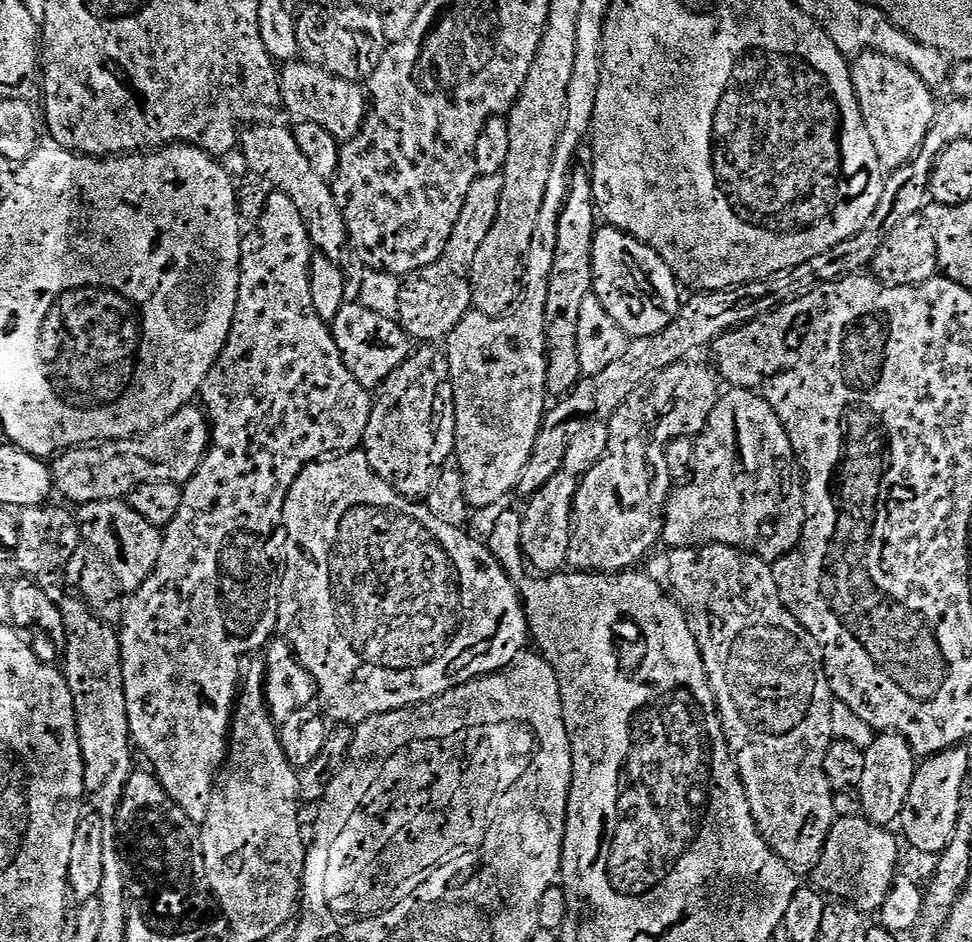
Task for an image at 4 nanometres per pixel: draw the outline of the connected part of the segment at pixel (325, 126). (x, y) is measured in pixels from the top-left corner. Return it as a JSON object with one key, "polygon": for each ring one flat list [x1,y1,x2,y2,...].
{"polygon":[[288,62,280,72,280,89,284,98,284,108,292,116,317,124,324,132,329,132,339,142,352,140,364,127,365,117,370,111,370,100,355,80,343,80,334,73,307,62]]}

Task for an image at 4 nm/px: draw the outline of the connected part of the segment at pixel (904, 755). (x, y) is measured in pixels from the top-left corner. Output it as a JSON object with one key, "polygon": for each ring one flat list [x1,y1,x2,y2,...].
{"polygon":[[884,730,876,741,871,741,868,757,870,770,866,770,866,782,862,789,864,795,863,811,879,824,896,826,903,821,914,794,914,782,922,763,922,749,915,738,903,730]]}

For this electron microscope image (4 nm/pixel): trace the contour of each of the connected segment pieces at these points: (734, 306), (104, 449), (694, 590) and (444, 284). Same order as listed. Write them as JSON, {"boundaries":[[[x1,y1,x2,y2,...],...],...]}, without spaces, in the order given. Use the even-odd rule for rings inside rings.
{"boundaries":[[[848,246,836,248,833,252,822,254,817,260,812,261,812,263,810,264,801,264,799,268,791,268,790,270,779,272,778,274,774,274,773,276,767,276,766,278,762,278,761,280,752,280,749,284,740,284,736,288,727,288,727,290,725,290,724,292,701,292,699,294,689,295,689,300,687,297,687,299,685,299,683,303,681,303,680,313,676,315,676,317,674,318,674,322,670,322,670,326,666,326,666,330,658,330,658,334,635,337,635,339,633,339,631,343,629,343,626,354,622,354,622,358,618,358,618,362,612,363,611,366,606,366,606,370,601,370,600,373,594,374,593,376,581,375,580,381,577,382,577,384,568,391,568,394,566,396,559,397,559,399,557,399,555,403,553,403,551,407,549,407,547,411,545,411,544,420,540,424,540,429,538,430,538,438,534,442,534,450,530,454,530,458,528,459,528,461,526,462,526,466,522,470,522,478,520,479,520,486,518,489,519,495,522,494,524,495,524,498,530,498,531,496,533,496,533,494,535,494,535,492,537,492,538,490,542,490,542,486,546,486,546,482,550,482,550,478,554,478,554,474,558,474,559,472,562,472,564,470,564,459,566,458,566,450,570,446,570,441,575,438,575,436,577,436,579,432,581,432,582,429,585,428,585,426,590,426,590,422,602,422,603,424,607,424,608,421,614,418,614,414,618,414,618,406,622,406,624,403,626,403,630,398,630,394,634,394,634,390,638,390,642,387,642,385,648,384,662,370,666,370,670,366,674,366,675,364,687,361,689,358,695,357,692,355,694,355,695,352,699,350,699,348,704,348,707,346,707,344,708,347,715,345,716,340,720,336,725,336,727,332,732,332,736,328,740,328,743,324,749,324,751,320,757,320,758,318,762,318,763,316,771,316,772,313,776,311,776,309,781,308,782,306,786,306,787,304,792,304,795,300,797,300,798,297,800,297,800,295,815,288,818,283,818,278,823,277,825,274,835,273,837,269,839,269,836,268,839,266,839,264,846,263,847,260,850,259,852,256,852,252,850,249,851,247]],[[190,403,149,432,141,432,127,440,70,448,57,455,51,465,54,488,69,500,69,505,79,506,86,502,123,500,143,484,183,486,200,469,211,443,212,425,207,411]],[[705,544,699,548,677,548,669,551,668,556,668,580,670,592,678,601,681,608,688,613,689,621,692,625,692,633,696,635,696,641,700,647,700,653,704,659,710,684,714,690,716,705,722,718,724,733,728,739,728,745,732,751,732,757,736,759,736,769,740,771,740,780,744,784,746,796,750,802,750,810,754,814,754,822,762,834,762,838,791,868,799,869,819,856,824,849,824,844,832,832,832,825,838,819,836,812,836,799,838,793,830,782,830,750,834,742,838,739,836,732,836,704,838,697,834,690,834,682,828,673,828,663,824,657,824,647,794,618,794,614,785,606,780,597,778,582,772,573,773,565,743,548,732,548,728,544]],[[445,258,434,262,430,266,422,266,422,270,414,270,409,276,403,277,400,286,398,310,400,325,416,342,444,342,466,318,466,314,473,311,472,282,467,271,455,268]]]}

